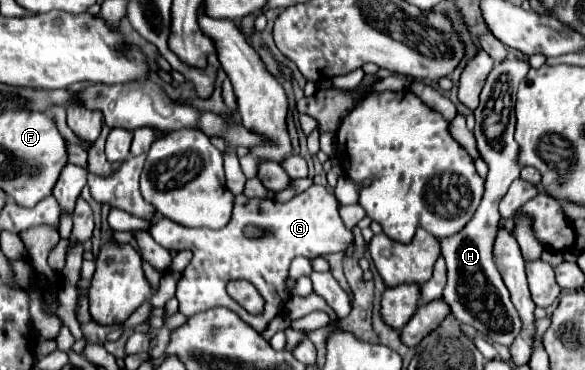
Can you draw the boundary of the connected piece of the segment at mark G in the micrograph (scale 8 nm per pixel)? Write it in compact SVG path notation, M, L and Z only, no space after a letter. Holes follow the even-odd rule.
M313 184L309 190L289 202L277 202L269 198L247 198L239 194L233 202L233 216L229 224L221 230L187 228L163 217L157 224L151 225L149 232L154 240L166 249L181 251L189 248L193 252L189 266L181 272L181 278L177 282L179 310L187 318L209 308L225 306L237 312L257 332L265 332L275 314L279 314L289 302L285 278L293 258L317 258L331 252L341 252L347 250L347 244L353 240L353 234L345 228L339 216L335 196L327 192L325 186L317 184ZM247 224L257 226L263 236L247 238L243 232ZM231 280L247 280L257 288L257 292L265 300L265 308L261 314L249 314L227 294L227 284Z

